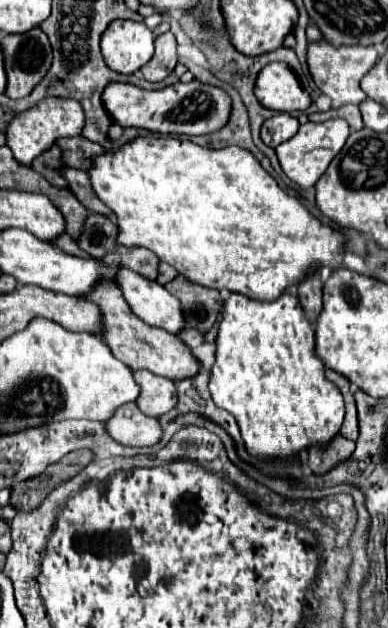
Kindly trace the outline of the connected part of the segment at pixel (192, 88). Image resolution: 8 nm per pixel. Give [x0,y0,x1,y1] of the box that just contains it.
[102,79,232,135]

